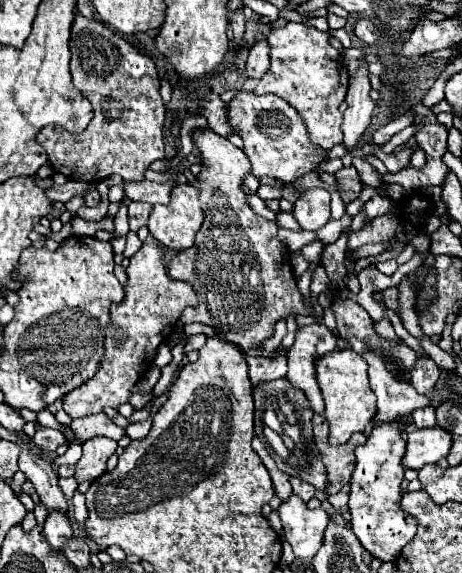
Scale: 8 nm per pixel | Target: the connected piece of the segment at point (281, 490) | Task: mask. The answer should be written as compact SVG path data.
M257 435L253 437L253 449L255 449L255 453L261 457L263 465L267 467L267 471L269 471L269 475L271 475L271 481L273 481L273 487L275 487L275 493L285 501L285 499L291 495L291 483L289 483L289 477L275 465L275 461L271 459L269 451L265 449L265 445L259 441Z

